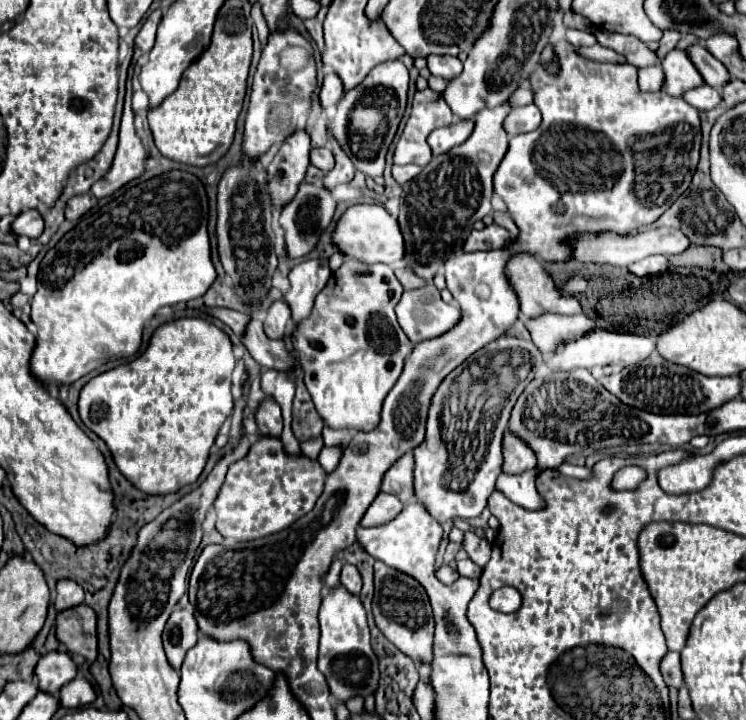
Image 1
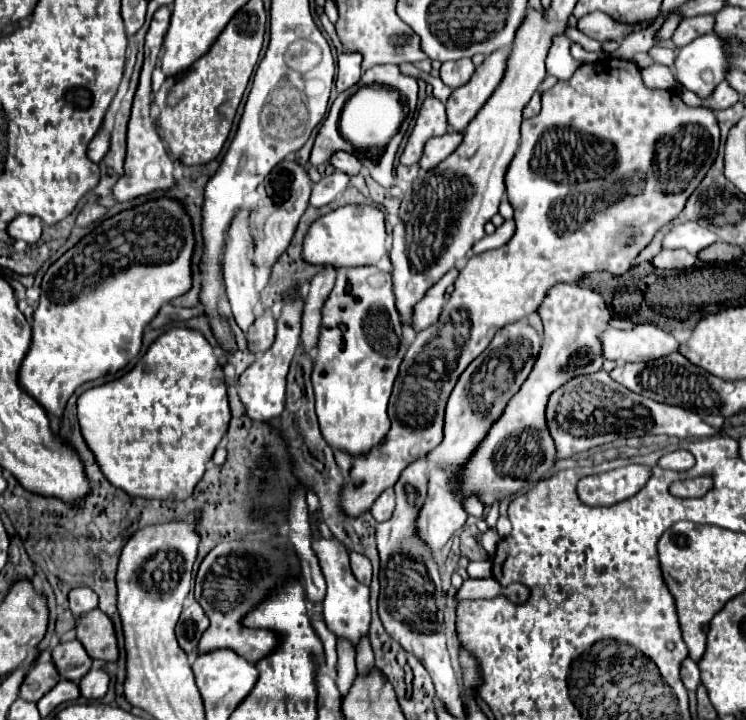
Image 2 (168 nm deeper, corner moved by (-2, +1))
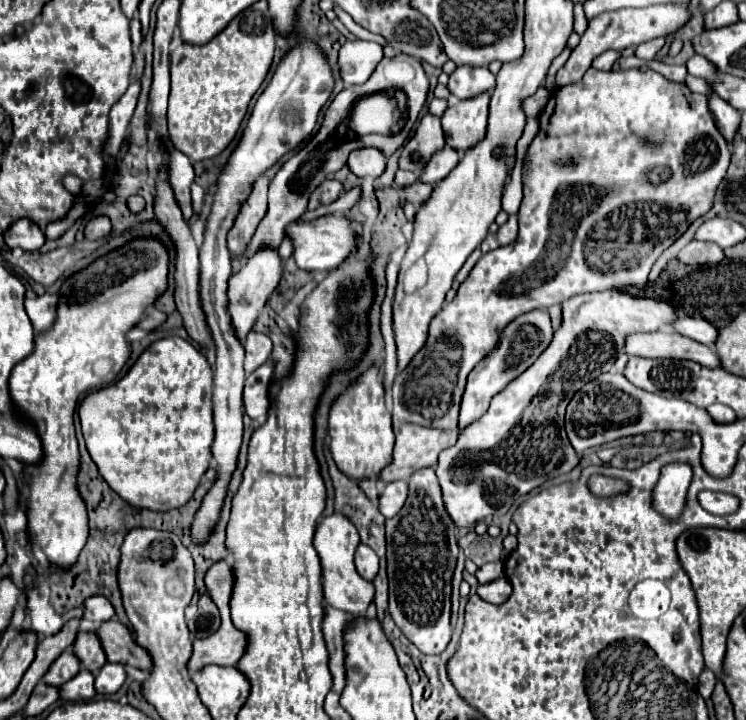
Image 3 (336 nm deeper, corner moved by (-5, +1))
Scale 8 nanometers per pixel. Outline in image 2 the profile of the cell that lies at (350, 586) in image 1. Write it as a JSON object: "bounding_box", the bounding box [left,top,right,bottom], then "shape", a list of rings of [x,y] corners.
{"bounding_box":[351,552,371,584],"shape":[[[351,552],[351,570],[361,584],[371,582],[371,560],[359,552]]]}

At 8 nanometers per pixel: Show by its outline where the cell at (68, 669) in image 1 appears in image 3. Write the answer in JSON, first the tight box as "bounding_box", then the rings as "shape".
{"bounding_box":[72,632,106,676],"shape":[[[78,632],[72,650],[74,650],[74,654],[78,654],[82,666],[86,670],[90,670],[94,676],[106,664],[104,650],[102,650],[100,640],[98,640],[98,636],[94,632]]]}

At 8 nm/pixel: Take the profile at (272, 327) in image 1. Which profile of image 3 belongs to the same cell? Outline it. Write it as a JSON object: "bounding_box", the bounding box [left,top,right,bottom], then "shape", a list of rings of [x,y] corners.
{"bounding_box":[244,330,272,372],"shape":[[[252,330],[244,340],[244,350],[246,350],[244,370],[254,372],[258,366],[262,366],[270,358],[272,342],[270,342],[270,338],[266,334]]]}

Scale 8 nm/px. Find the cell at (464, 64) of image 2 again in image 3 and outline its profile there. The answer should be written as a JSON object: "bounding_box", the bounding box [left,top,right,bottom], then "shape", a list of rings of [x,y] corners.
{"bounding_box":[448,66,494,100],"shape":[[[458,66],[448,80],[448,90],[452,96],[466,100],[478,96],[480,92],[494,88],[494,74],[488,68],[480,66]]]}

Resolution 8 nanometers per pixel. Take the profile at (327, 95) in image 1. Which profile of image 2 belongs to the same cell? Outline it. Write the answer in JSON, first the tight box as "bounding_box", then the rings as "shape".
{"bounding_box":[335,52,363,92],"shape":[[[343,52],[337,58],[337,80],[335,86],[339,92],[351,88],[353,84],[359,82],[363,70],[361,70],[363,56],[359,52]]]}

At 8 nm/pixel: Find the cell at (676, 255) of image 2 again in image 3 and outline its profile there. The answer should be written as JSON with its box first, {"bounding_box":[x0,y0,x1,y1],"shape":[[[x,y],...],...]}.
{"bounding_box":[678,242,724,264],"shape":[[[690,242],[686,244],[680,254],[678,254],[678,262],[682,264],[716,264],[724,258],[722,248],[710,242]]]}

